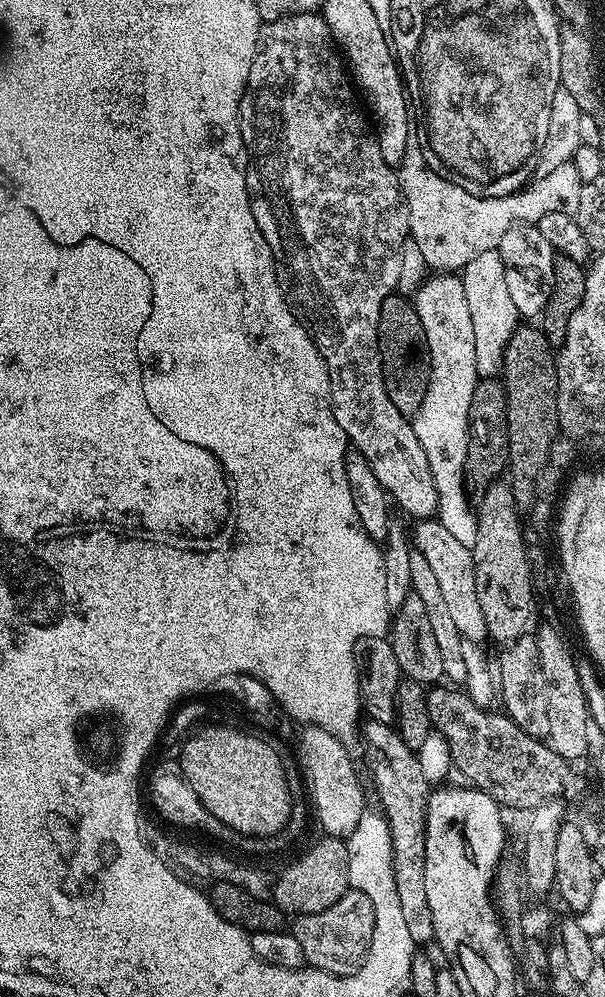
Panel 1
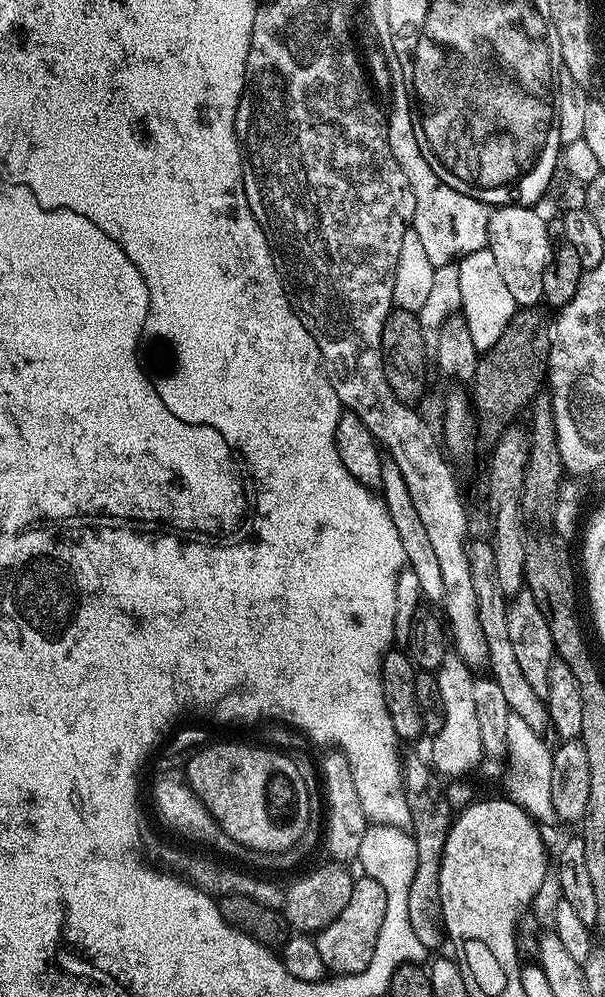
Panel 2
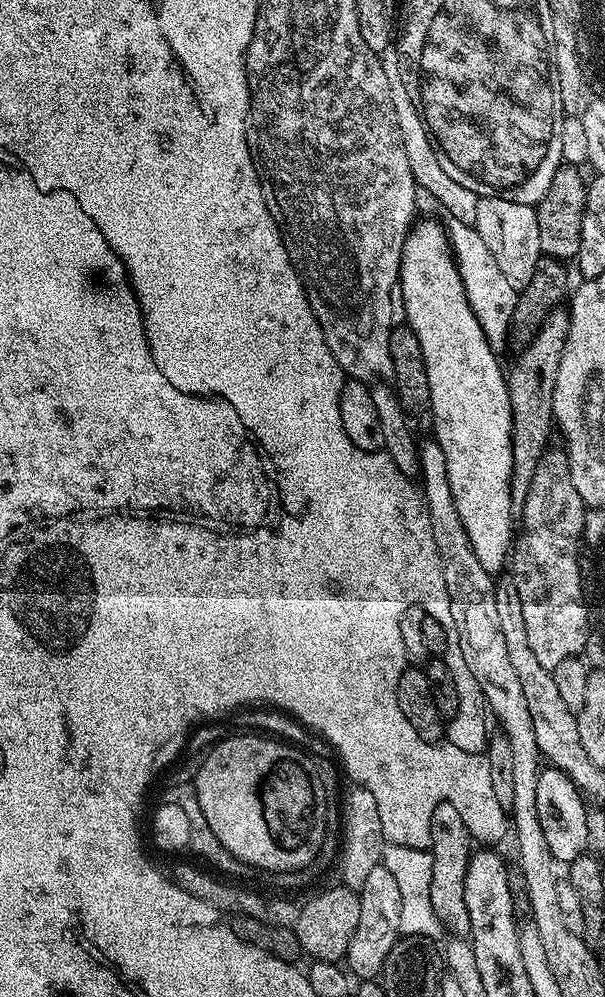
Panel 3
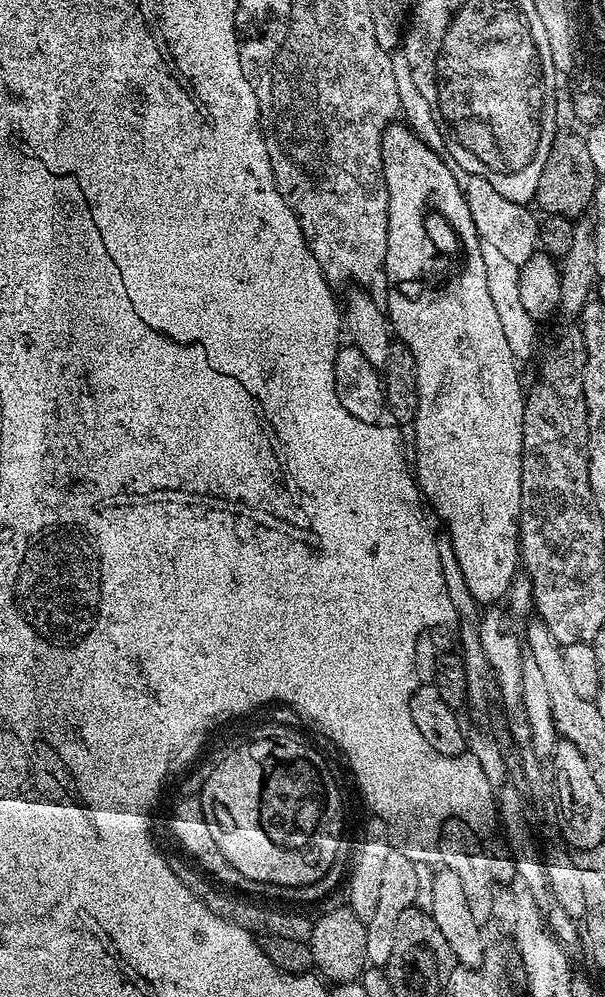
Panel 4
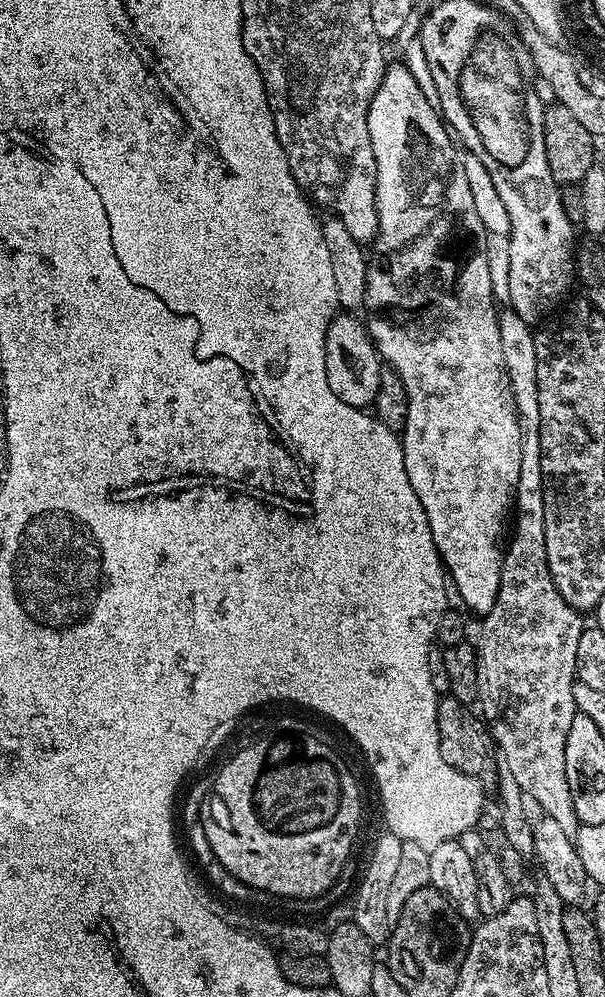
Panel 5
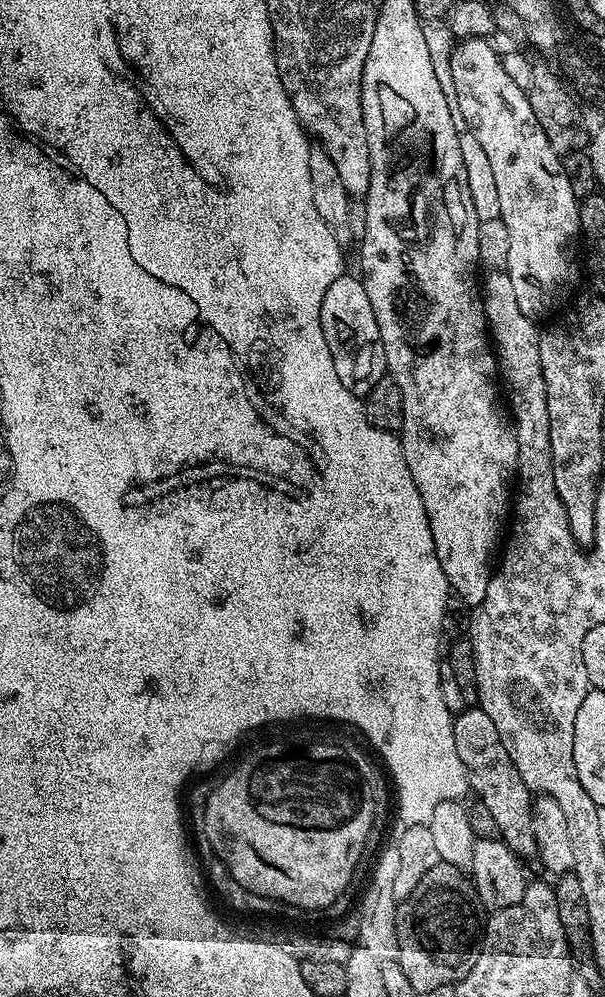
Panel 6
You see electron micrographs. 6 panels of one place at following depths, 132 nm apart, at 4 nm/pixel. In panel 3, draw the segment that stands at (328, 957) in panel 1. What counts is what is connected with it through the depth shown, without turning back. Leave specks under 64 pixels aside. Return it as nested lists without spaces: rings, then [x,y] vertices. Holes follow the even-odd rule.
[[[381,863],[370,870],[366,882],[358,889],[358,895],[358,926],[354,930],[354,938],[350,938],[346,968],[357,981],[376,980],[383,973],[386,958],[401,935],[399,916],[402,914],[402,893],[394,874]]]

